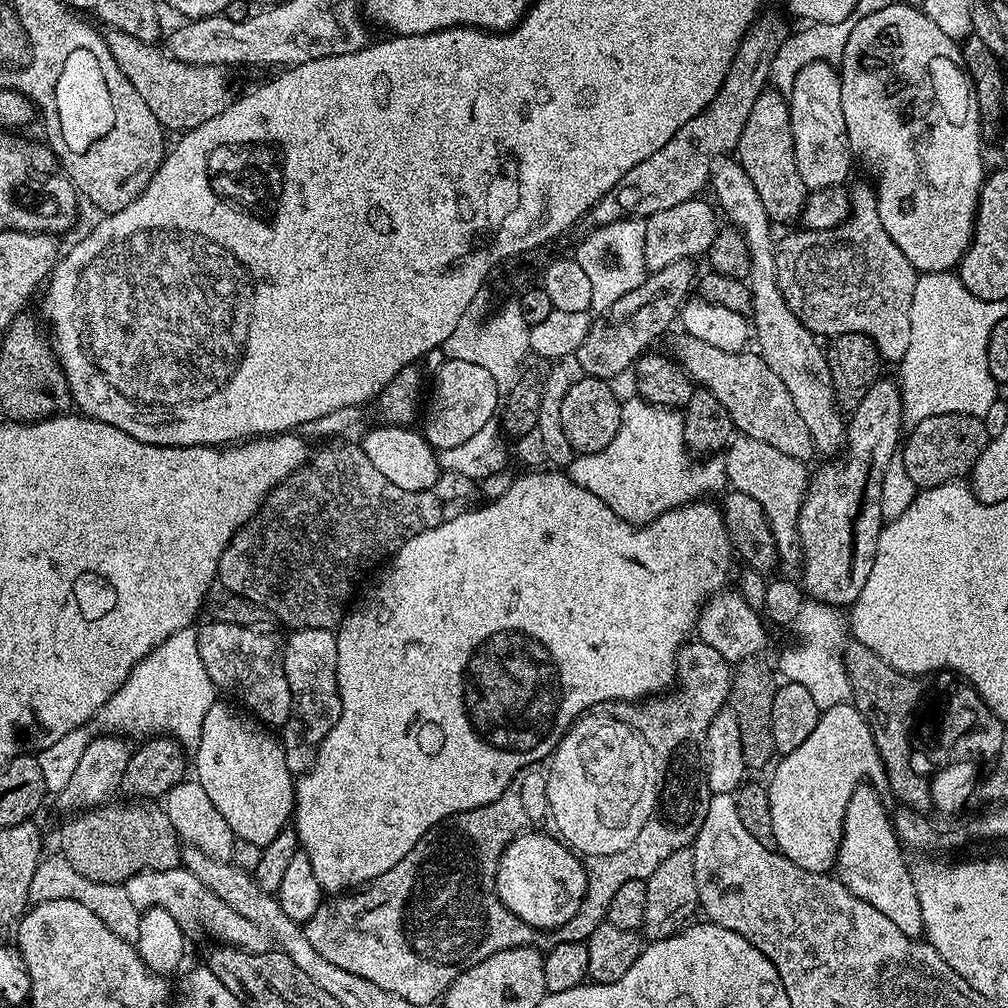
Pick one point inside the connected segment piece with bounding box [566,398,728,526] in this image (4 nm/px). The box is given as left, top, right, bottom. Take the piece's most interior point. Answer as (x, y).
(646, 469)

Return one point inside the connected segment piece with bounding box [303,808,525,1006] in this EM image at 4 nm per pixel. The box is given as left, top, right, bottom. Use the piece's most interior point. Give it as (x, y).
(377, 934)

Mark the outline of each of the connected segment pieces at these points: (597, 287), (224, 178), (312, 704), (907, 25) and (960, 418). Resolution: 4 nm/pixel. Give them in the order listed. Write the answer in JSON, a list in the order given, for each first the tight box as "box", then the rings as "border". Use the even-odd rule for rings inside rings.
[{"box":[574,218,646,313],"border":[[[620,218],[612,220],[601,228],[596,228],[574,252],[574,258],[586,278],[590,281],[590,302],[597,313],[608,311],[622,294],[630,294],[630,290],[638,290],[642,286],[646,269],[644,267],[644,250],[646,246],[646,226],[640,218]]]},{"box":[206,139,287,228],"border":[[[267,139],[230,143],[224,155],[226,158],[221,162],[211,160],[206,164],[208,192],[213,192],[216,201],[224,203],[224,208],[273,228],[286,191],[287,151],[283,143]]]},{"box":[283,628,340,746],"border":[[[298,628],[287,633],[288,641],[283,641],[284,677],[290,682],[293,705],[298,709],[298,720],[304,727],[304,740],[311,746],[319,745],[324,735],[331,730],[340,717],[340,691],[338,690],[338,646],[335,635],[327,628]]]},{"box":[838,2,986,273],"border":[[[897,2],[894,6],[886,6],[886,10],[874,10],[866,18],[857,20],[854,30],[850,30],[850,38],[846,42],[844,53],[840,55],[838,71],[840,74],[840,89],[842,90],[842,114],[846,118],[846,130],[848,131],[848,147],[853,157],[855,157],[859,163],[861,160],[861,162],[864,163],[865,170],[873,176],[871,179],[874,181],[876,214],[880,217],[880,224],[883,225],[886,234],[894,242],[894,246],[898,246],[898,250],[902,250],[902,254],[906,254],[906,258],[910,258],[910,262],[915,266],[917,273],[953,271],[953,269],[959,265],[961,258],[964,257],[964,252],[968,249],[968,243],[972,241],[972,230],[976,227],[976,207],[980,201],[980,188],[984,185],[984,177],[986,175],[986,167],[984,168],[984,152],[980,149],[980,123],[982,123],[980,102],[977,93],[975,91],[972,93],[974,84],[966,71],[965,65],[962,63],[962,52],[958,47],[957,41],[944,34],[919,7],[912,7],[907,2]]]},{"box":[902,410,989,490],"border":[[[957,410],[952,413],[938,414],[920,421],[911,429],[912,434],[907,435],[906,441],[902,446],[902,463],[904,471],[910,474],[910,478],[916,483],[917,489],[927,490],[938,483],[936,472],[949,472],[949,477],[964,478],[971,473],[976,459],[982,454],[982,450],[988,445],[989,436],[983,419],[978,416],[971,416],[968,411]]]}]

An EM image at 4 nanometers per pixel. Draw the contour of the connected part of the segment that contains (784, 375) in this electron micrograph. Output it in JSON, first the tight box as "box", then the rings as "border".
{"box":[710,162,847,456],"border":[[[739,162],[713,163],[710,192],[716,195],[715,203],[719,211],[728,215],[727,223],[739,230],[750,250],[750,270],[746,283],[752,295],[750,322],[755,343],[756,340],[758,342],[759,355],[785,383],[794,406],[797,407],[798,416],[802,418],[811,440],[815,442],[816,452],[830,454],[829,456],[837,455],[847,441],[847,427],[835,401],[833,376],[830,374],[827,353],[822,346],[820,348],[821,343],[817,337],[797,318],[794,310],[790,310],[778,286],[777,241],[774,236],[772,240],[774,228],[768,219],[766,207],[762,204],[749,174]]]}

